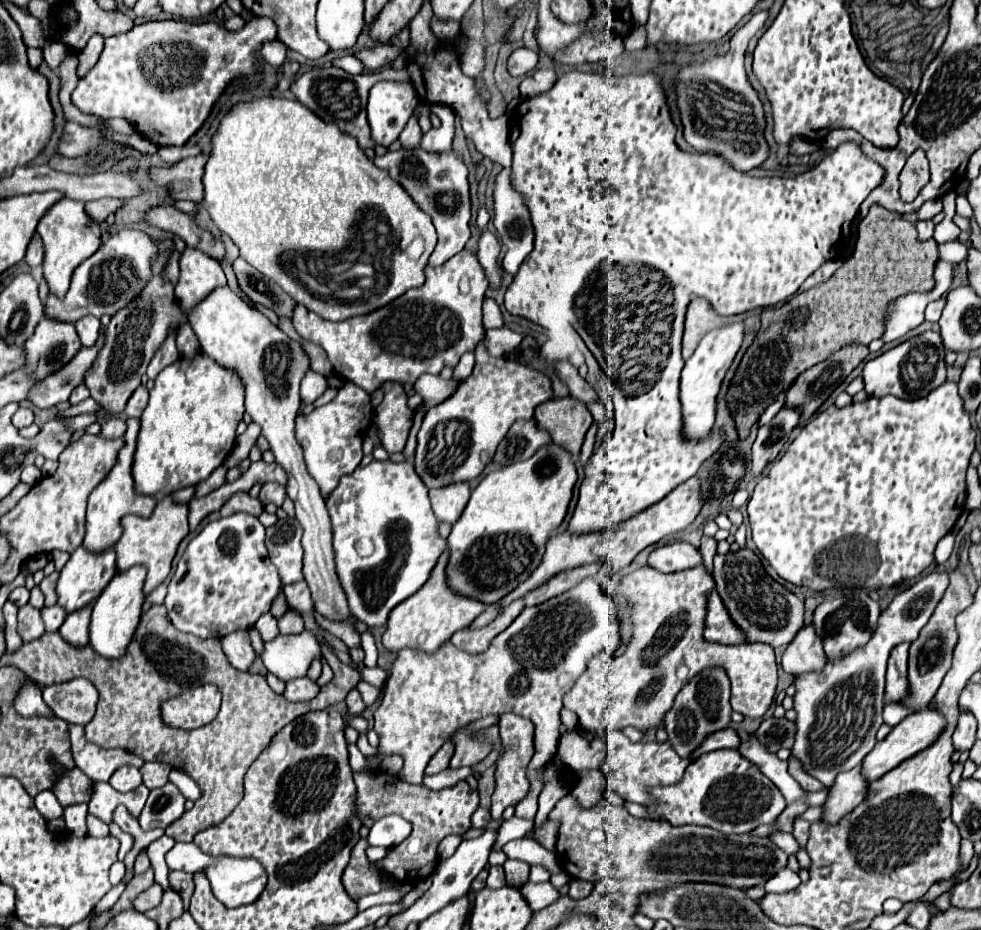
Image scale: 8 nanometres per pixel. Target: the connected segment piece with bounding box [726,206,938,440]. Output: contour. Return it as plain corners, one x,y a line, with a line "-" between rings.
872,206
866,218
858,226
858,242
856,242
854,254
836,270
836,274
828,282
812,290
806,290
798,296
792,296
776,310
766,308
762,312
760,332
756,334
740,366
736,368
736,374
726,394
726,404
728,404
730,416
736,422
736,432
740,440
744,440
750,434
750,428
758,422
762,412
778,398
778,394
786,392
804,370
826,360
828,356
832,356
834,352
838,352
848,344
866,346
870,340
880,338
884,332
884,310
888,302
900,294
930,290
930,286
934,286
932,272
934,272
936,260
938,260
938,250
936,250
934,238
920,242
916,238
914,224
902,220
896,212
884,210
882,206

